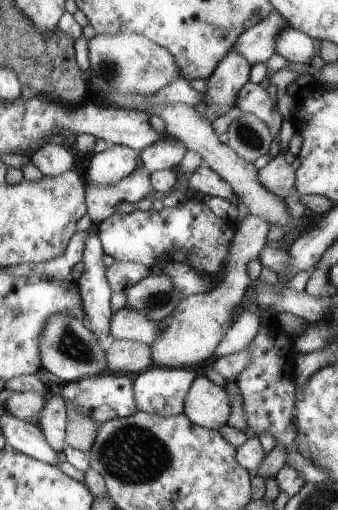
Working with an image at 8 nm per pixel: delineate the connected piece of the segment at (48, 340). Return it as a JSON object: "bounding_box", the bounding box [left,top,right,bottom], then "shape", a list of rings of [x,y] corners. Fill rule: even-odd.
{"bounding_box":[42,314,110,383],"shape":[[[66,314],[52,316],[50,322],[46,324],[45,335],[42,336],[42,369],[51,372],[65,383],[75,382],[88,376],[100,376],[110,368],[105,347],[94,336],[94,332],[86,328],[83,320]]]}

